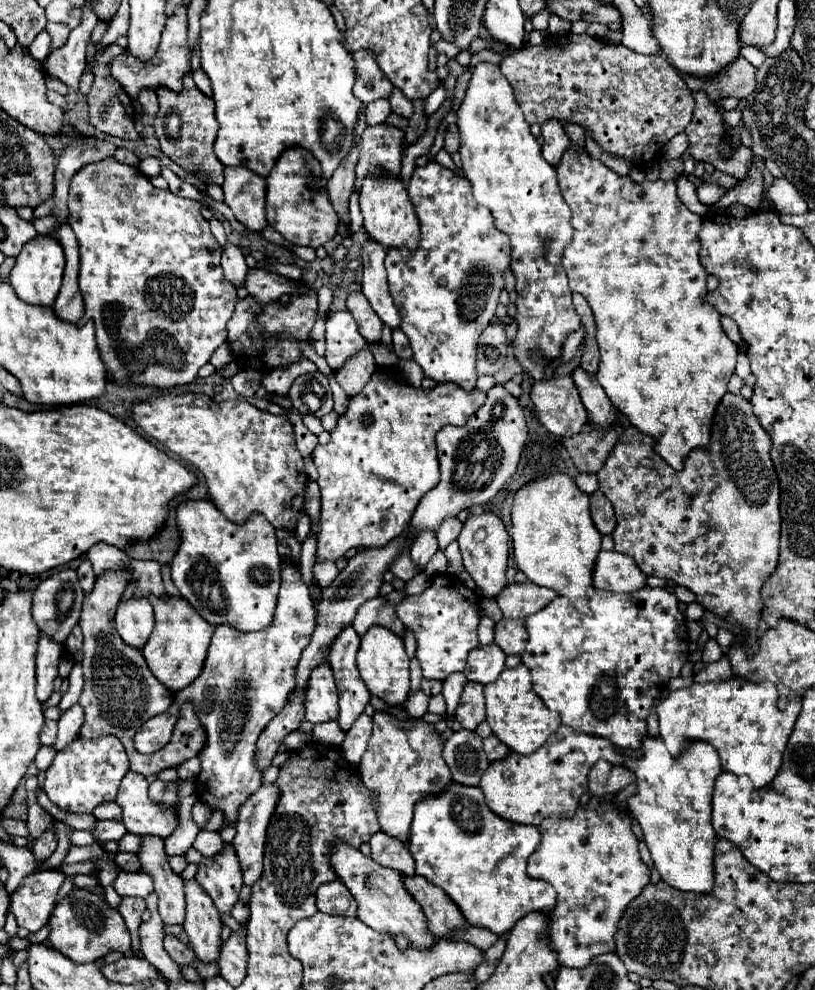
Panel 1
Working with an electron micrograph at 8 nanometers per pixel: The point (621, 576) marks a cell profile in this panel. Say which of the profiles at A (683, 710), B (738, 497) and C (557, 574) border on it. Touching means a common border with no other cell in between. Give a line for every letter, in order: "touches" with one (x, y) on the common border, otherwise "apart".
A: apart
B: touches (633, 561)
C: touches (594, 567)

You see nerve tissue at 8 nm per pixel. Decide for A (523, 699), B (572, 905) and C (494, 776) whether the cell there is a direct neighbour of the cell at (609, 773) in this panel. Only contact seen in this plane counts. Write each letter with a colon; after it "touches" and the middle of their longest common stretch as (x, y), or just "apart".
A: apart
B: touches (603, 796)
C: touches (595, 762)

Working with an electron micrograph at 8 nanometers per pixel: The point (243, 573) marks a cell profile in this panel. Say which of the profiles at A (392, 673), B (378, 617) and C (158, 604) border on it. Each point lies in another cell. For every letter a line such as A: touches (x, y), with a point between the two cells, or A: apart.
A: apart
B: apart
C: touches (198, 612)

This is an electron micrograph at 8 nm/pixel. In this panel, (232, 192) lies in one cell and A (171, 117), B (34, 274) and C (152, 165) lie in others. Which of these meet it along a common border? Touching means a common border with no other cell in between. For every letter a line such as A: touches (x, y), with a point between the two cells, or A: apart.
A: touches (223, 175)
B: apart
C: apart

